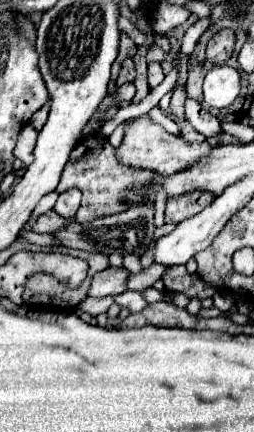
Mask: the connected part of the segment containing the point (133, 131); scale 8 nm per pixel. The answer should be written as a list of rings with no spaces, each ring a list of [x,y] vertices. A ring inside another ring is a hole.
[[[142,115],[142,117],[132,121],[132,125],[126,129],[126,137],[124,137],[122,145],[116,149],[118,159],[124,165],[138,167],[138,169],[152,169],[152,171],[158,171],[162,175],[180,173],[182,169],[188,169],[192,163],[210,155],[210,151],[212,151],[212,145],[208,141],[188,145],[182,137],[174,137],[174,135],[166,133],[160,125],[152,123],[148,115]]]

